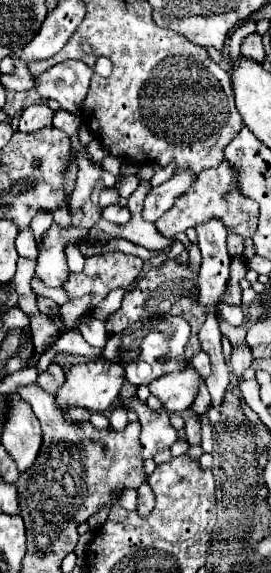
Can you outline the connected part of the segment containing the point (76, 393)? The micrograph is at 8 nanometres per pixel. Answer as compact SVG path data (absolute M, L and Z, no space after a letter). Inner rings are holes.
M95 358L95 360L83 362L83 364L71 364L69 372L65 374L63 386L55 394L57 408L61 412L65 412L69 408L85 408L91 412L105 412L119 396L121 384L123 384L123 368L115 366L113 362L107 362L105 358Z

